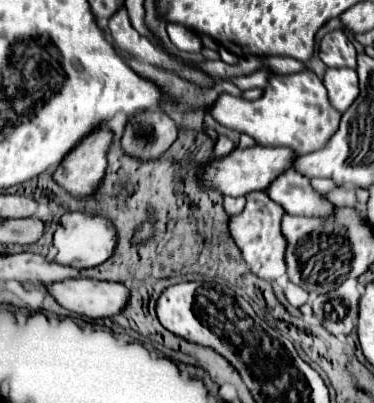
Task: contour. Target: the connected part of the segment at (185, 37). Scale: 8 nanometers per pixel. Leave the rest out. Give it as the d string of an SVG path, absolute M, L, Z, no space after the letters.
M170 23L166 26L166 31L173 45L181 52L196 54L202 50L202 40L198 34L187 29L180 24Z

